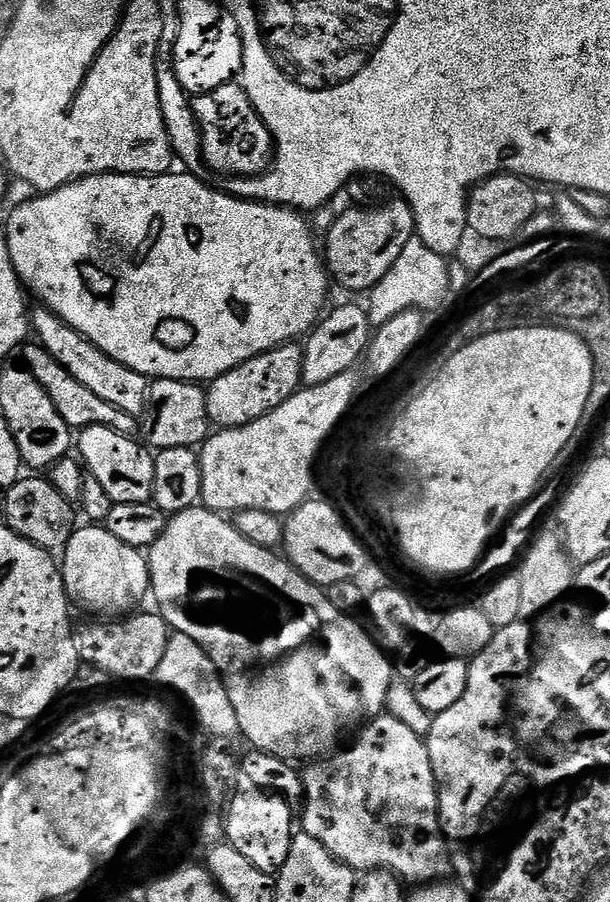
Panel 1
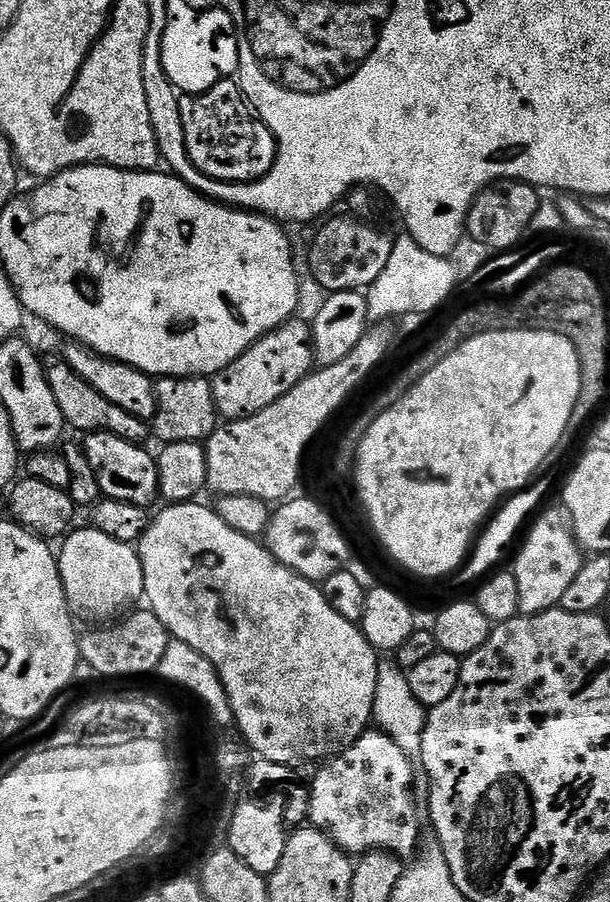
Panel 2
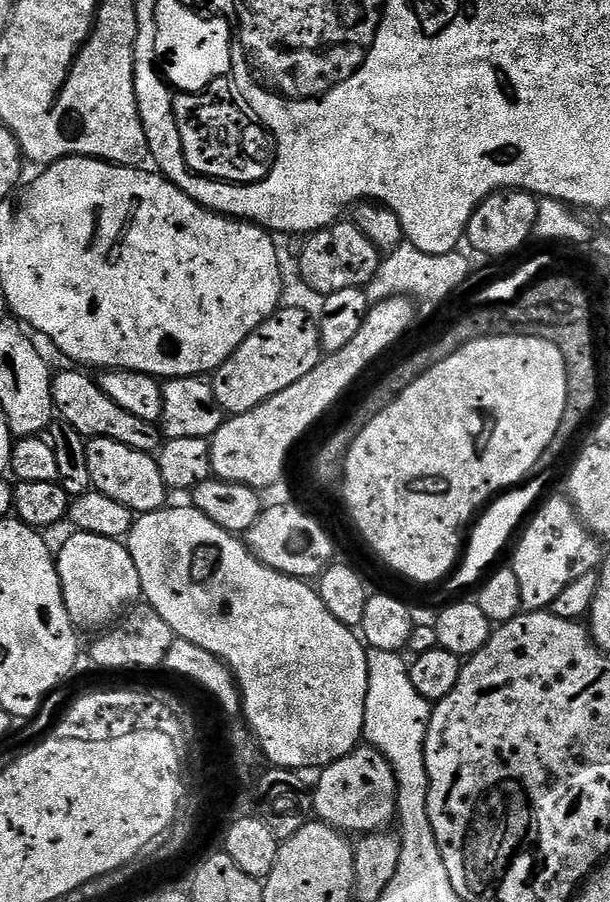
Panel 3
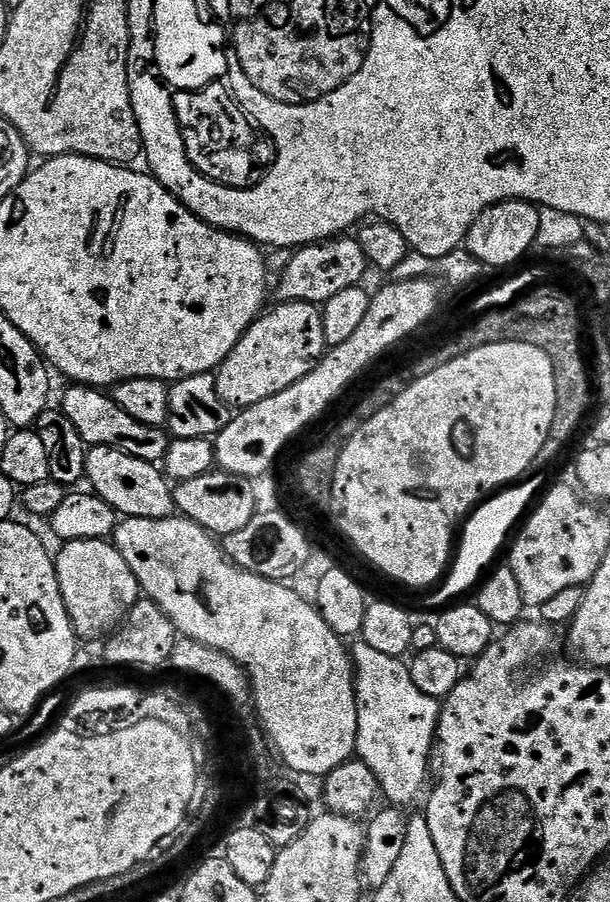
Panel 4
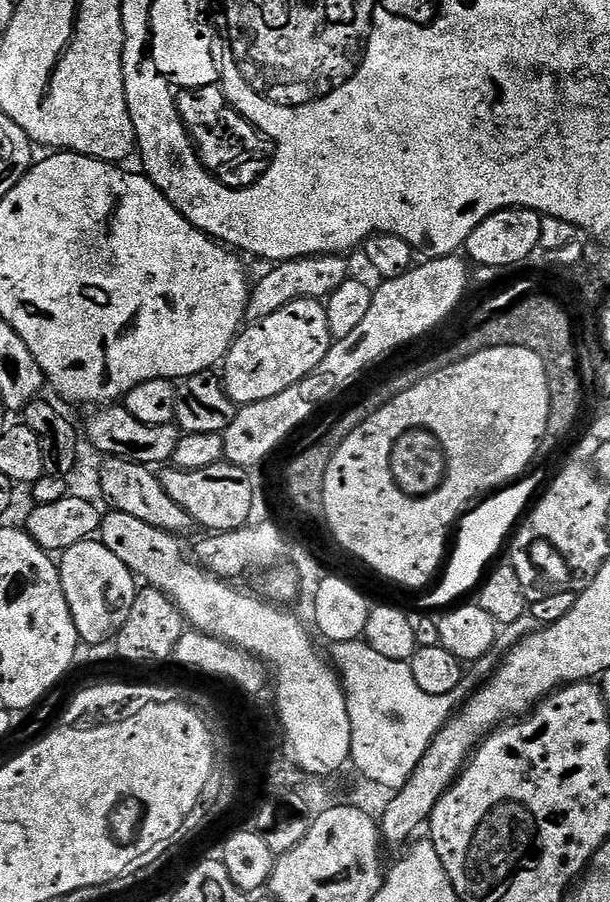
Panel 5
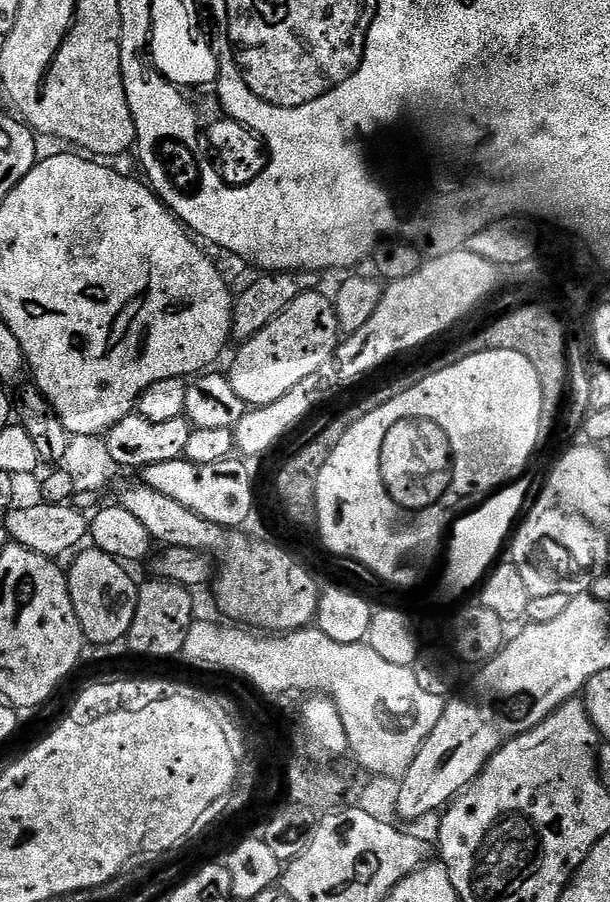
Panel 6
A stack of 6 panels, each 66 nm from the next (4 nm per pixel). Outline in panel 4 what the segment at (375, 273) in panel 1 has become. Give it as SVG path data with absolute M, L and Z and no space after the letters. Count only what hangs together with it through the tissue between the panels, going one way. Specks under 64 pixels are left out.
M345 234L330 240L322 240L315 244L305 244L291 253L288 265L280 276L280 285L275 285L274 296L276 300L287 302L297 300L307 304L323 306L327 300L334 298L334 294L342 294L342 290L357 287L370 265L366 254L362 252L359 239Z

